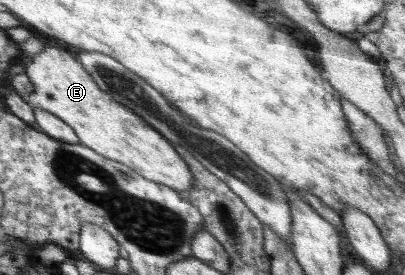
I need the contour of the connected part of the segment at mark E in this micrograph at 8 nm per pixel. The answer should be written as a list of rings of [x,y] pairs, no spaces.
[[[45,45],[44,50],[37,54],[30,65],[26,66],[25,72],[36,85],[35,93],[23,95],[29,105],[36,109],[45,109],[57,117],[61,117],[66,123],[77,131],[81,144],[89,145],[100,154],[106,155],[115,161],[121,161],[131,168],[139,171],[139,174],[155,182],[161,182],[171,186],[184,194],[194,187],[195,178],[191,167],[182,151],[175,147],[167,137],[163,136],[145,118],[135,113],[129,107],[118,103],[115,98],[94,80],[84,63],[57,45]]]

